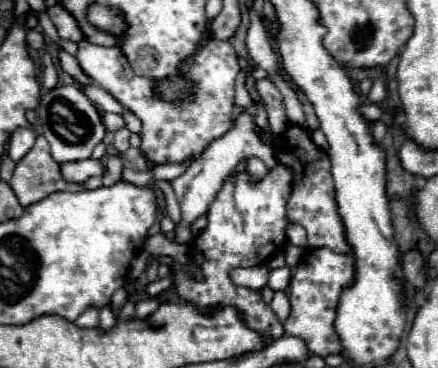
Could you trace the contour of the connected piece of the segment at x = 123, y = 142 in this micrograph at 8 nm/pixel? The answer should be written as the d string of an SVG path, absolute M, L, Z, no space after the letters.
M126 127L114 133L114 147L116 147L118 155L122 155L128 149L128 137L130 137L130 131Z

